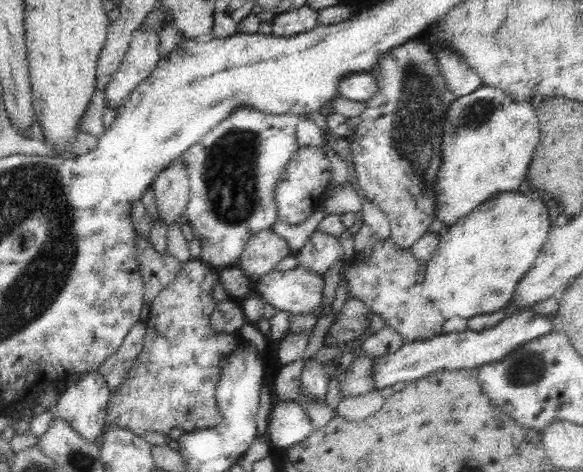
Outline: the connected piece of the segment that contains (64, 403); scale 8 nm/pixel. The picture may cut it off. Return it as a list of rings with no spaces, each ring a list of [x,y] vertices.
[[[98,370],[83,373],[73,386],[66,388],[65,392],[60,395],[55,412],[57,416],[65,419],[81,437],[92,444],[98,444],[105,434],[104,420],[107,416],[105,409],[109,404],[110,394],[111,391]]]

